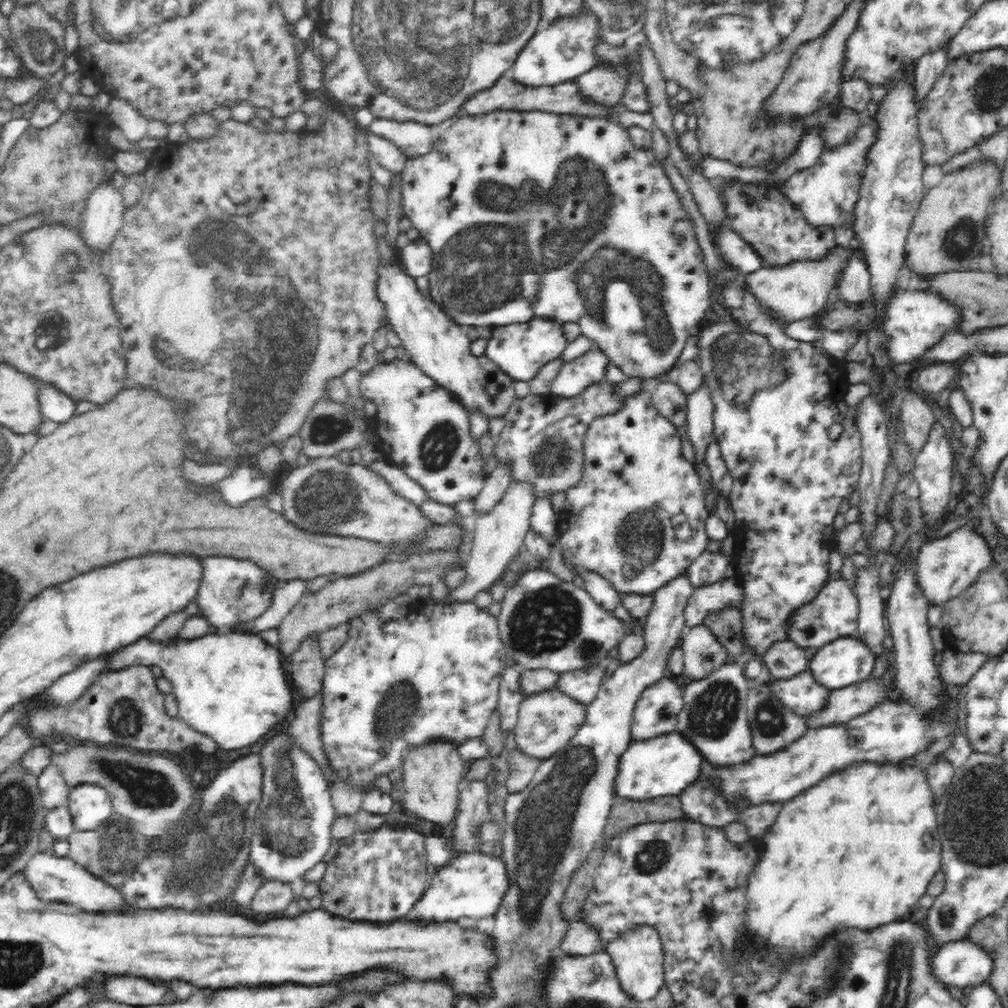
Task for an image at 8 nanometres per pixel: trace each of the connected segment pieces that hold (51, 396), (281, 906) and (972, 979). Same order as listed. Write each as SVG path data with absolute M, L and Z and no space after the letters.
M39 381L37 384L40 387L40 410L44 418L52 420L52 422L68 422L74 416L74 412L76 412L76 400L53 386L40 384Z
M268 879L258 889L249 907L256 914L280 914L292 901L292 885L288 881Z
M966 940L942 946L930 956L930 972L945 987L956 986L964 989L988 982L992 959L975 944Z

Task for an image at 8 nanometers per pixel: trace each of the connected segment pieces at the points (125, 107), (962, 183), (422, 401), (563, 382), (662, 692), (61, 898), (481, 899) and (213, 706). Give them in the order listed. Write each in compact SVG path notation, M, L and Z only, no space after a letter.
M111 99L107 113L115 126L122 129L131 143L148 136L149 121L124 99Z
M982 157L964 168L944 174L939 184L925 192L905 246L905 263L915 274L931 275L964 271L979 257L986 241L983 220L989 215L991 201L999 193L1003 166L994 159Z
M397 358L379 363L370 374L361 376L359 389L362 397L376 406L373 418L376 448L385 460L402 468L404 474L416 482L433 501L453 505L461 500L475 498L487 478L483 471L484 462L477 456L478 442L471 440L469 435L468 412L449 392L438 386L413 362Z
M593 347L574 360L564 362L557 376L550 384L550 394L560 398L576 398L589 386L606 380L608 357Z
M665 676L658 682L647 686L637 700L631 726L632 741L646 740L659 737L676 728L676 717L683 705L683 696L680 687L671 676Z
M41 848L25 862L20 875L42 900L64 902L92 912L120 910L120 906L124 908L121 893L118 888L112 887L112 882L102 881L68 856L60 857Z
M475 850L464 852L431 876L428 888L410 909L408 918L416 924L442 924L456 922L464 916L474 919L492 916L500 906L508 885L506 867L501 858L484 856Z
M229 631L227 634L210 633L191 639L175 636L168 642L142 637L135 643L107 655L111 660L109 671L130 666L146 666L164 677L177 700L177 717L196 732L210 737L222 750L238 750L248 744L254 744L294 710L294 694L280 651L277 646L266 643L256 634Z

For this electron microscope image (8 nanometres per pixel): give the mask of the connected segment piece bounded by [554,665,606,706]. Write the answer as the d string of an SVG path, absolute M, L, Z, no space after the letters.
M604 666L578 670L576 673L565 673L557 679L554 688L568 698L584 706L591 703L597 695L600 683L604 679Z

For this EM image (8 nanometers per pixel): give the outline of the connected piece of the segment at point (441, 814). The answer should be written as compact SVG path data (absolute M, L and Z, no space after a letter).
M449 742L411 749L408 756L404 756L402 806L418 818L434 822L445 831L450 830L459 812L459 791L464 785L463 775L467 768L468 762L460 758L457 747Z

